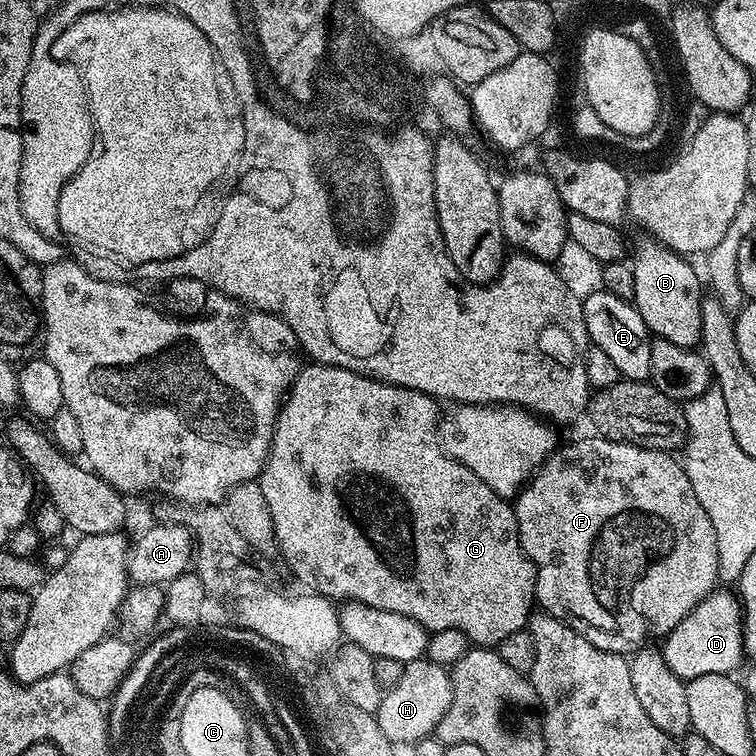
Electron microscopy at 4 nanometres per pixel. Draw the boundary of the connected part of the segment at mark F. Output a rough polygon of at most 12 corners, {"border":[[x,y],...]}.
{"border":[[589,434],[514,497],[536,598],[602,650],[717,587],[683,463]]}

